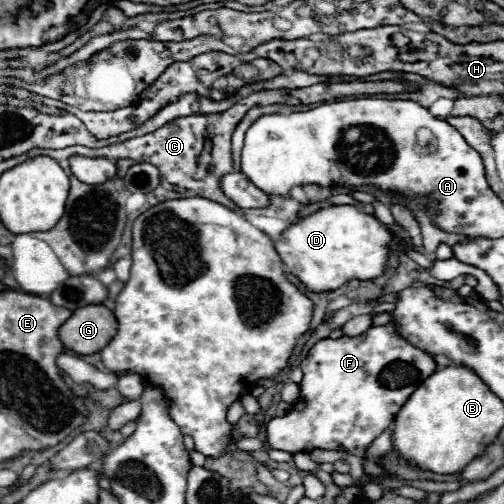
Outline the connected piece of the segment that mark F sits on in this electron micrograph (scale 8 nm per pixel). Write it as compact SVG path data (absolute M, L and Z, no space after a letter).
M392 323L384 327L370 327L358 337L324 339L310 349L308 357L302 359L300 367L304 371L304 379L300 383L298 401L294 403L290 413L286 413L284 417L274 417L266 427L270 447L288 453L298 453L312 449L338 449L342 445L346 451L358 457L364 455L364 449L372 439L376 439L384 429L388 429L400 407L416 391L416 385L420 385L436 371L434 359L428 353L408 345L394 331Z

